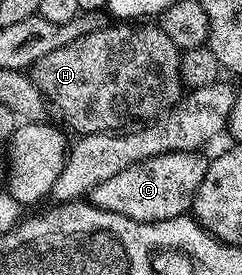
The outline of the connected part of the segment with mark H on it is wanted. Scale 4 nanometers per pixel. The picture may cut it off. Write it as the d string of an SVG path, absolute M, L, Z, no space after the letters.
M116 21L94 33L86 33L86 37L78 37L78 41L70 41L62 49L54 49L54 53L46 53L46 57L36 62L34 78L45 99L55 110L56 107L60 110L77 136L120 133L133 125L159 120L180 102L185 90L180 79L181 54L158 25L148 21Z

